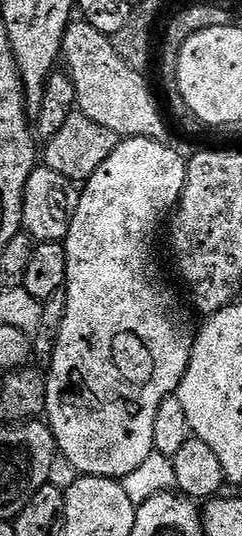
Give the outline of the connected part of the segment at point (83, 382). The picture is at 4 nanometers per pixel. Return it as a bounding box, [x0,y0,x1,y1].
[45,136,196,482]

